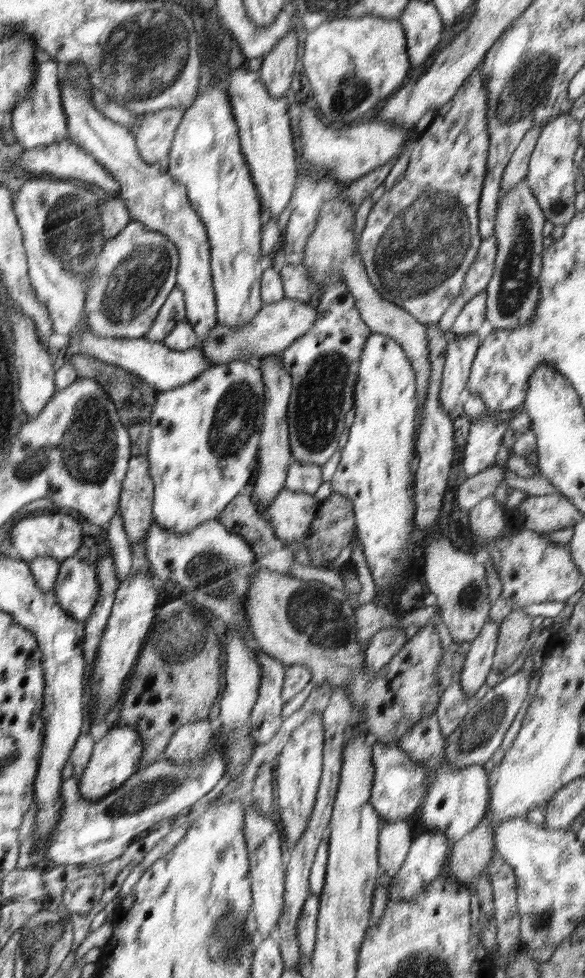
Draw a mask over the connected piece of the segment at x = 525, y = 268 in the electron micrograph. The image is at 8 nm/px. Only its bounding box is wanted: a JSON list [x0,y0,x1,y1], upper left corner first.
[485,180,548,329]

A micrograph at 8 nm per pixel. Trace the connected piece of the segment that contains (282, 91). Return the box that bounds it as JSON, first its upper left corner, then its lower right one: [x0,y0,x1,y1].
[258,25,298,98]

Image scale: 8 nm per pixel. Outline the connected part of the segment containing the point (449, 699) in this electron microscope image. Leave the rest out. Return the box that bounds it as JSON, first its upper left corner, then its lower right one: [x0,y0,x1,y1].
[435,682,470,737]

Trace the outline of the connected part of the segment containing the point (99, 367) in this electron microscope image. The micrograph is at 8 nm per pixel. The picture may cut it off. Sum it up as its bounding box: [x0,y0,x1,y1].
[69,354,158,456]

